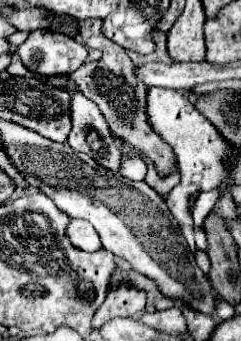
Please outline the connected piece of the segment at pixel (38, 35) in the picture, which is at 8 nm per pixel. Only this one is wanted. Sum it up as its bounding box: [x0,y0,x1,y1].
[17,31,87,75]

